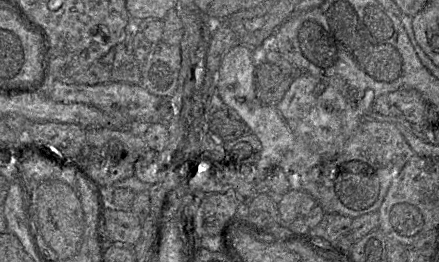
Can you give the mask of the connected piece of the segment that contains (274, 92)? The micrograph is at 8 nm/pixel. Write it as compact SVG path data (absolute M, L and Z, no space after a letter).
M265 58L257 59L253 75L256 97L265 105L276 105L289 89L295 75Z

